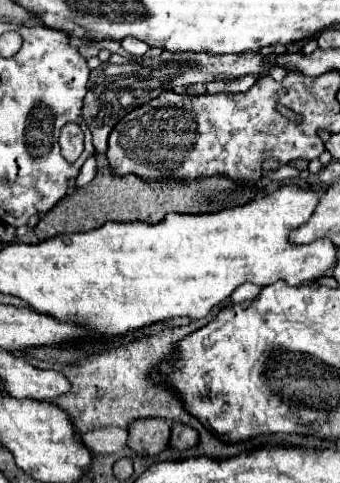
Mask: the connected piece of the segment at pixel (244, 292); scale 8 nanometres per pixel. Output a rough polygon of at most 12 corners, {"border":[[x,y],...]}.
{"border":[[242,284],[230,302],[254,300],[260,294],[260,286]]}

